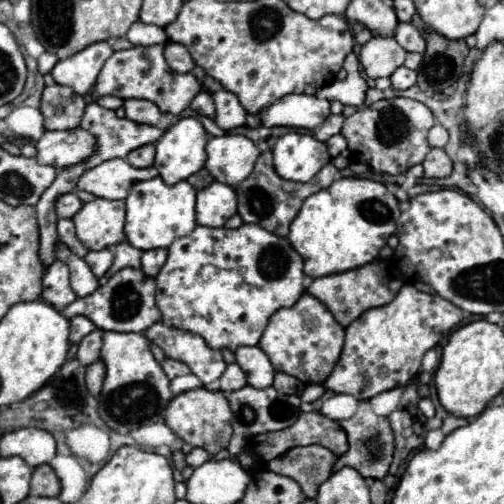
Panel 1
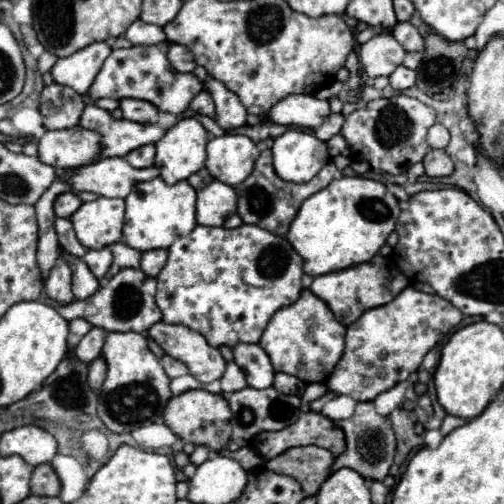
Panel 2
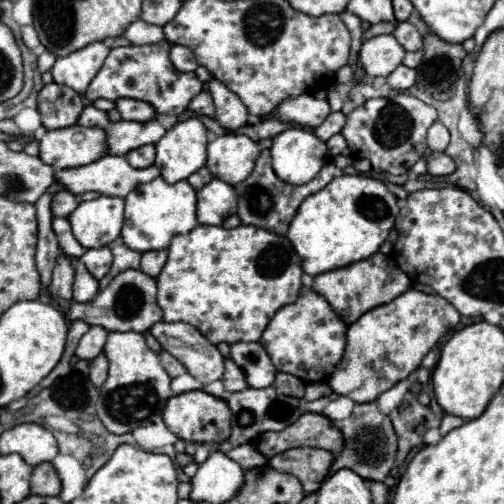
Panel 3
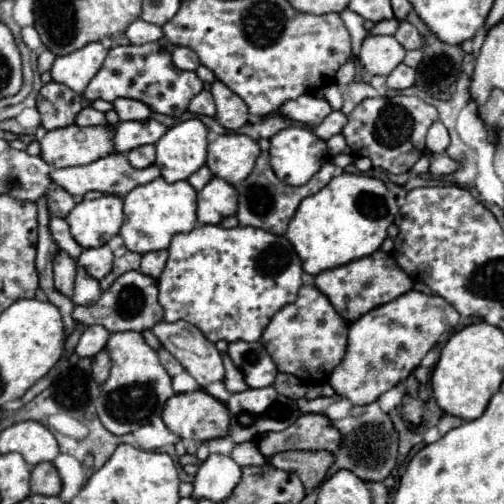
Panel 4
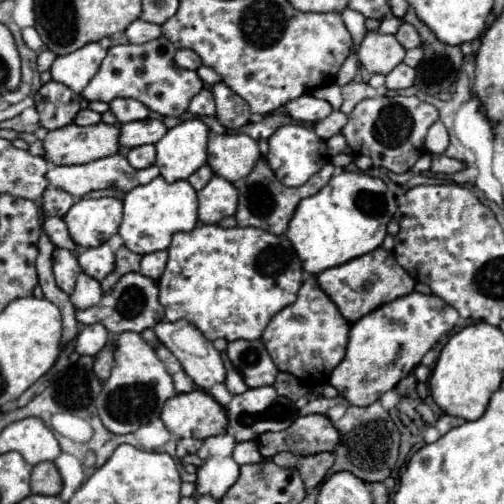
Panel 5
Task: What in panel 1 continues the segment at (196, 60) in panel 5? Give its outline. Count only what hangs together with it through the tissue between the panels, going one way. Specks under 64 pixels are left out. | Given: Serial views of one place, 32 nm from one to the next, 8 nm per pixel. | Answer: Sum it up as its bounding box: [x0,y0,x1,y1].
[164,42,196,72]

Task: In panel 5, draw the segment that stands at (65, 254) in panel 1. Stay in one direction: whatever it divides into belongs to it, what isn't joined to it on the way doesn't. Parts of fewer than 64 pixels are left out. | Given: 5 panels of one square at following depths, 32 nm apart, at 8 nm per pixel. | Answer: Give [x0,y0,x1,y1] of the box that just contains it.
[70,272,104,310]

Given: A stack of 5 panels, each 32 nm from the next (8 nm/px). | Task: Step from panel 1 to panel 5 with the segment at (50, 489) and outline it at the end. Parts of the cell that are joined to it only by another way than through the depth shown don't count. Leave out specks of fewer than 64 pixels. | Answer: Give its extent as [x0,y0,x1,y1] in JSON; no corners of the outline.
[30,462,62,496]

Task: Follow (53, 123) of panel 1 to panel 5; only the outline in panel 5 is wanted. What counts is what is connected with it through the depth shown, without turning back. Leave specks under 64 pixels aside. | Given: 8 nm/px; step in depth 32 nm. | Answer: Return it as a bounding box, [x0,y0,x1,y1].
[34,82,80,130]

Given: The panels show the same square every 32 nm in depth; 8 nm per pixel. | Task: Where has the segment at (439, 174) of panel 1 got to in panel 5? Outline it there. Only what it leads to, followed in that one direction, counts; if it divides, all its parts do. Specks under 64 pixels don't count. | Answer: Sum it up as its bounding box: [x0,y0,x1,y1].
[432,154,464,174]

